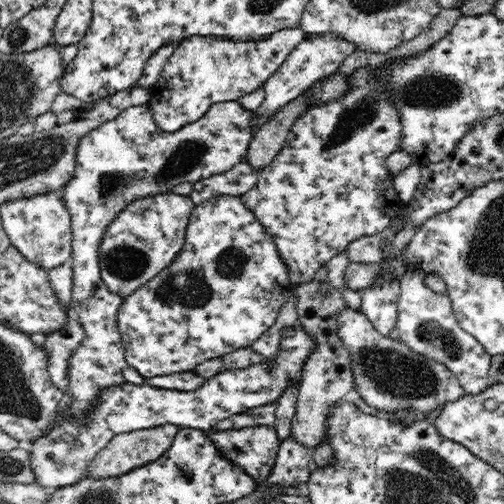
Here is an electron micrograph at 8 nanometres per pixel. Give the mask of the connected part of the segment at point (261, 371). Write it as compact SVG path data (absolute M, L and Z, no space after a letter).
M296 326L282 330L280 350L272 368L269 360L265 359L262 364L249 368L222 370L205 379L196 392L155 388L146 382L142 385L124 382L125 384L103 389L99 403L94 404L94 408L86 414L86 424L79 424L71 418L71 414L62 415L60 420L54 420L50 432L26 445L31 455L32 471L36 473L36 483L44 488L62 488L82 480L87 476L88 468L98 452L118 434L156 428L162 424L206 431L234 414L264 404L277 403L291 384L290 380L296 380L299 384L302 370L316 348L316 340L304 328Z

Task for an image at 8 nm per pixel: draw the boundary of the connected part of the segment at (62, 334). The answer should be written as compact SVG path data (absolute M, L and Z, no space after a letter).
M68 310L66 326L48 334L44 342L44 353L48 359L47 371L49 372L53 387L67 392L68 387L68 358L72 352L82 344L84 340L84 330L78 323L75 314Z

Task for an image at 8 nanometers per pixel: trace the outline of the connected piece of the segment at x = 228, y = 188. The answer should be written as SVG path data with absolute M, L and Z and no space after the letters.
M245 160L235 164L229 171L197 180L193 183L190 198L200 205L207 200L222 196L246 194L258 180L260 169L252 168Z

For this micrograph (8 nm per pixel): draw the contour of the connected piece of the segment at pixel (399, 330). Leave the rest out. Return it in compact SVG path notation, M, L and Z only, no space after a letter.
M408 271L399 275L400 296L397 302L397 324L394 337L417 354L444 364L459 380L465 395L485 392L494 382L489 376L491 356L456 320L450 297L426 287L424 280L429 273Z

